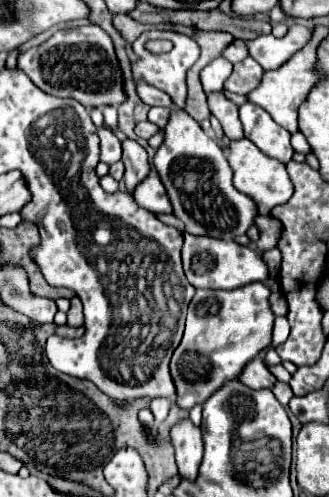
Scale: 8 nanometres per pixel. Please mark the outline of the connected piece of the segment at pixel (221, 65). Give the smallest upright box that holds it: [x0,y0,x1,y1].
[201,57,233,93]

